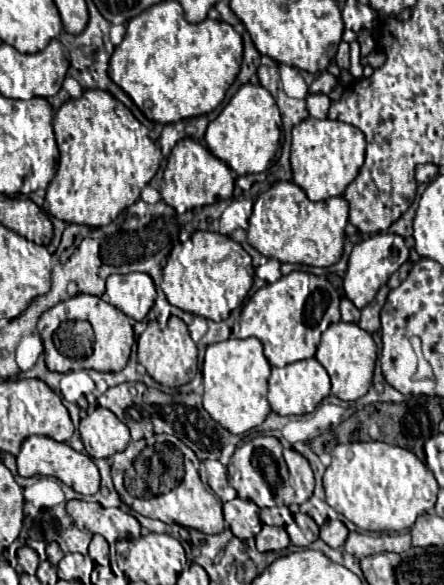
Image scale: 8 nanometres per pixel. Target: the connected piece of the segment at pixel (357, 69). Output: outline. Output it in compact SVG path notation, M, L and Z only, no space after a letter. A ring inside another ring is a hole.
M358 41L350 43L349 71L351 75L356 79L360 79L363 77L362 57L360 57L360 45L358 45Z

